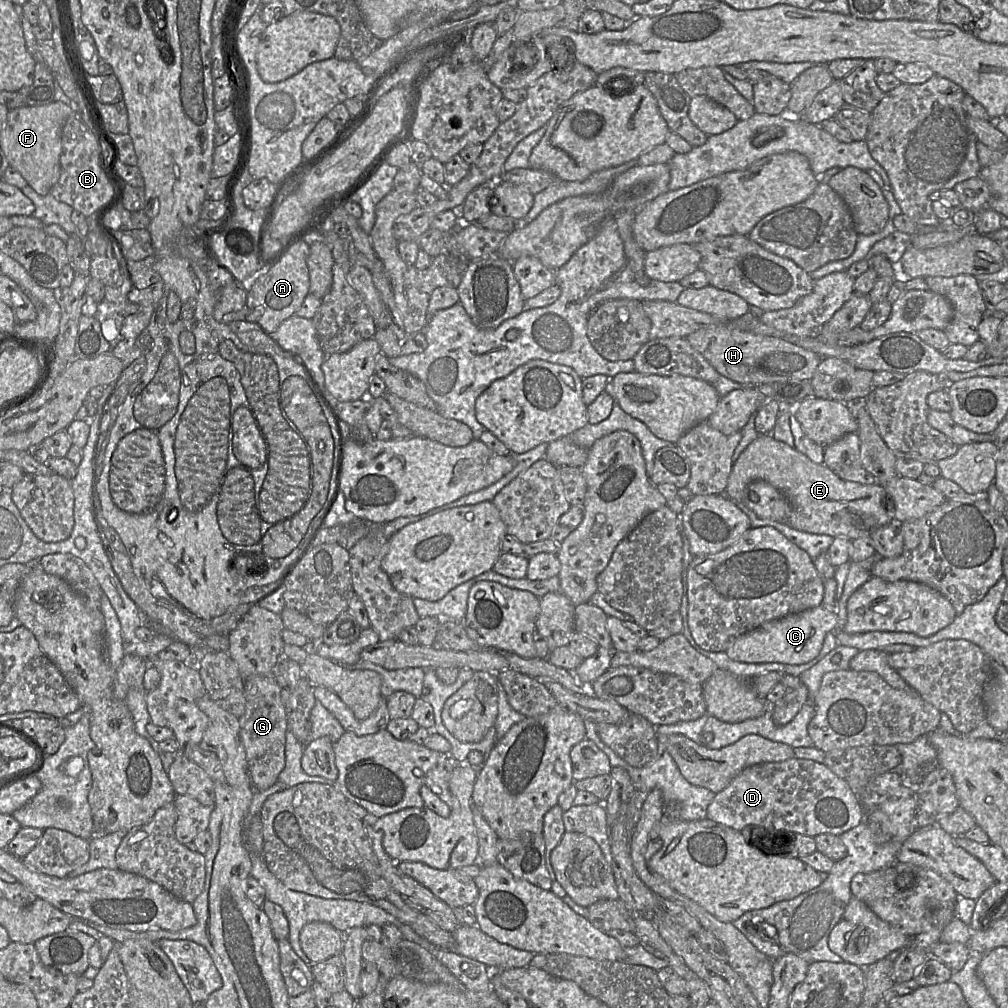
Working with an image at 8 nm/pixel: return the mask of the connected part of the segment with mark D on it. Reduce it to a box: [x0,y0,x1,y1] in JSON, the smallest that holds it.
[706,758,865,837]

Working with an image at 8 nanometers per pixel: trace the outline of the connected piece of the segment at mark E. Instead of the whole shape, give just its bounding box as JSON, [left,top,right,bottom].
[726,434,893,540]

